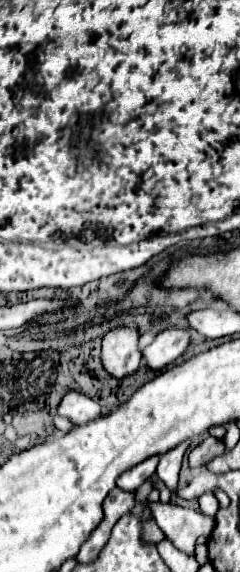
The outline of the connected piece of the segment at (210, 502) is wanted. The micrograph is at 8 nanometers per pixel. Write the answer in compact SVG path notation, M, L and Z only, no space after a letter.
M212 492L202 494L202 496L198 498L198 502L200 502L200 512L202 512L202 514L210 517L214 517L217 514L218 500L216 500L216 496L214 496Z

